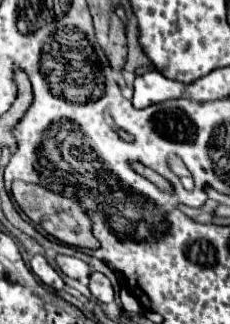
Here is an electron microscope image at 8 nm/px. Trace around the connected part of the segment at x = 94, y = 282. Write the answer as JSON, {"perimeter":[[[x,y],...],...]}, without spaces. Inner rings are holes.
{"perimeter":[[[93,271],[89,275],[89,291],[101,303],[111,303],[113,301],[113,287],[111,287],[109,279],[99,271]]]}

